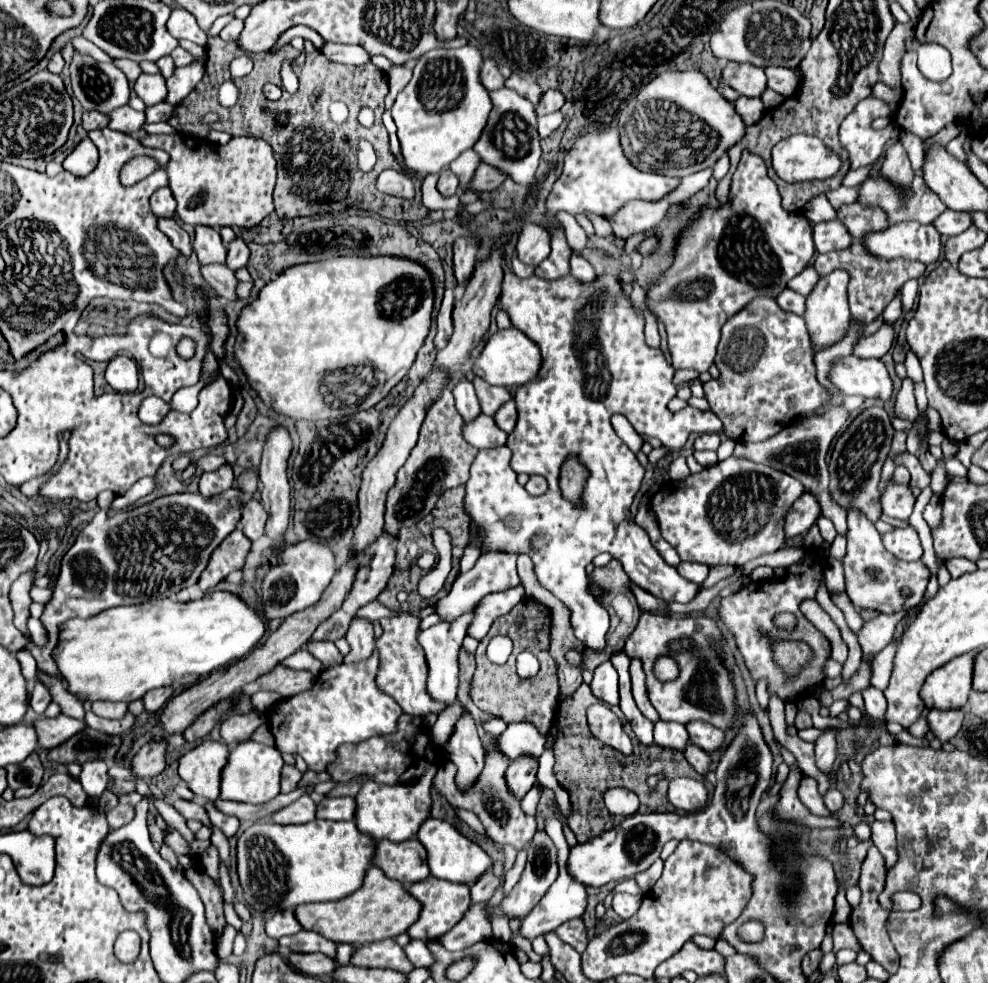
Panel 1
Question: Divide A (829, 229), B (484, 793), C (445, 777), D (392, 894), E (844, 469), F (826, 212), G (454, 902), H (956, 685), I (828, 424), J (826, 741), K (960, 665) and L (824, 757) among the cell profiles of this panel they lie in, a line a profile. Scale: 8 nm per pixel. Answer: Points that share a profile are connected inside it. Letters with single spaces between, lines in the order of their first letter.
A
B C
D
E
F
G
H K
I
J L

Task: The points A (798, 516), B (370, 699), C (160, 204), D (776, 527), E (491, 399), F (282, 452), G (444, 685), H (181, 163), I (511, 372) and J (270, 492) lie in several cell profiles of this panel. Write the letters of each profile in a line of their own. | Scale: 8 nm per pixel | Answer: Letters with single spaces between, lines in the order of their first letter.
A
B
C
D
E
F J
G
H
I

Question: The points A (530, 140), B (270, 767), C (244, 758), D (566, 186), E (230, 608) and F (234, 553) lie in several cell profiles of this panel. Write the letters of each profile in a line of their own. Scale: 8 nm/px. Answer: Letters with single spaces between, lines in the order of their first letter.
A
B C
D
E
F

